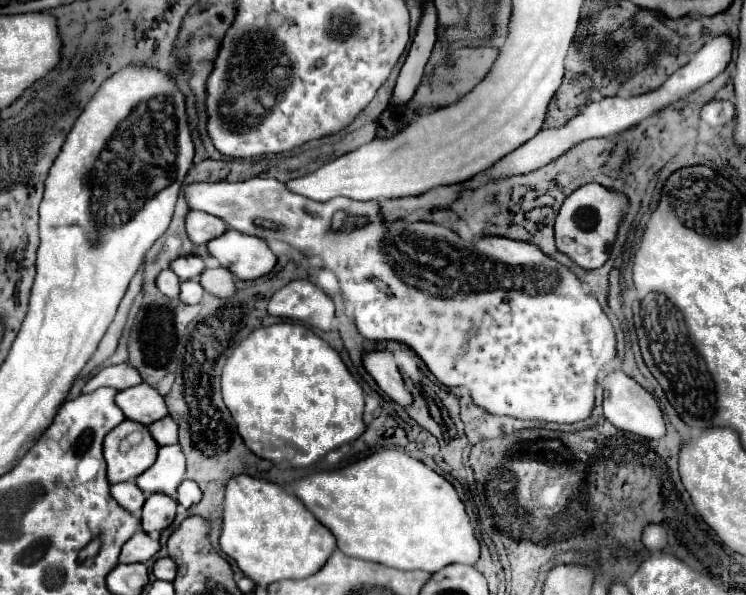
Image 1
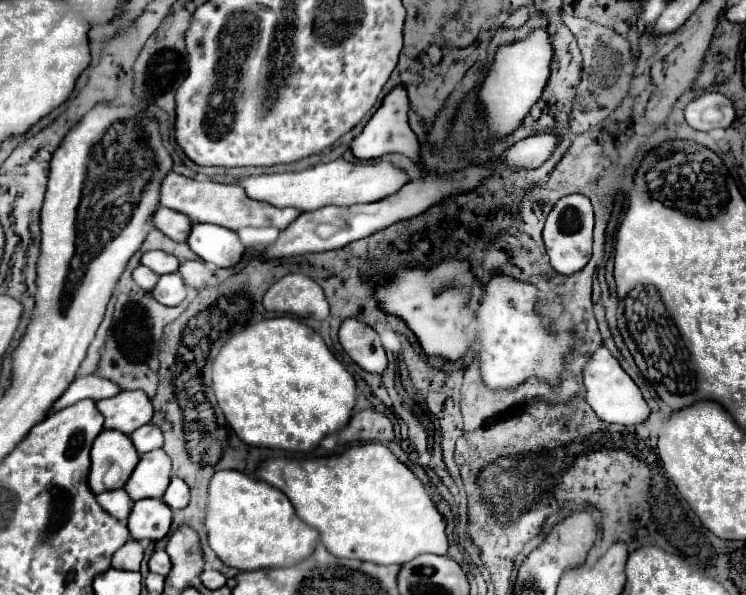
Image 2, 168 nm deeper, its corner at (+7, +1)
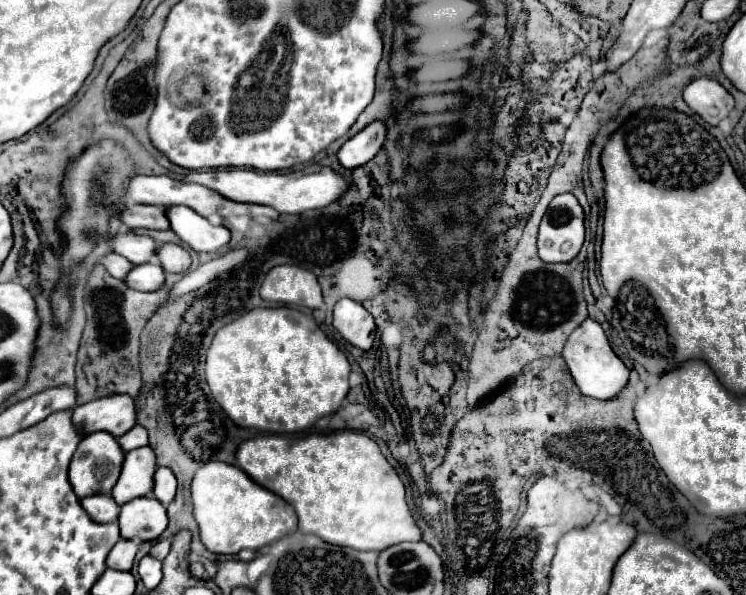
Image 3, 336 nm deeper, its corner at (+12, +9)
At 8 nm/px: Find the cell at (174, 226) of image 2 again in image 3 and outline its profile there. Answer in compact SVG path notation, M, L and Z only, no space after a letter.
M128 204L120 214L120 220L130 228L152 228L152 230L168 230L168 218L164 216L164 208L146 206L146 204Z

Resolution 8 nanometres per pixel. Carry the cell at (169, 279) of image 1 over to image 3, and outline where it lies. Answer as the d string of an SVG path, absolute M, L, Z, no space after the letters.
M114 252L104 254L100 258L100 264L106 268L106 272L114 278L124 278L124 272L128 272L128 268L132 268L132 264L128 260L124 260L122 256L116 256Z

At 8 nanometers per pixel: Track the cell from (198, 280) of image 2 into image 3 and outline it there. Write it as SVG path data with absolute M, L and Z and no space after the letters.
M160 244L156 258L166 272L186 272L190 266L190 254L178 244Z

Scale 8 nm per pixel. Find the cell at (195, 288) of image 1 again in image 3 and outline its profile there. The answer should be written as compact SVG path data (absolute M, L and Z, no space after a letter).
M144 262L144 264L136 264L132 266L132 270L126 274L124 282L134 288L134 290L144 290L144 292L152 292L158 290L164 282L164 270L160 268L160 264L156 262Z

